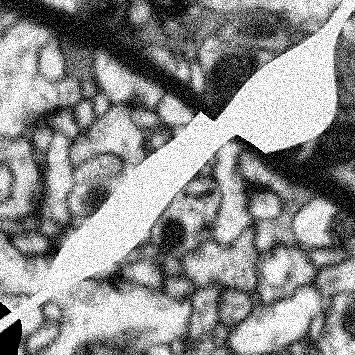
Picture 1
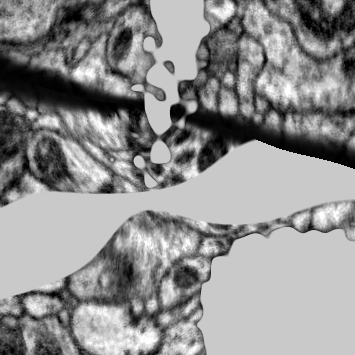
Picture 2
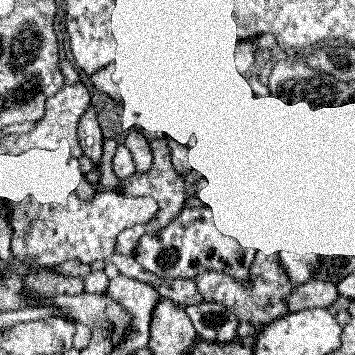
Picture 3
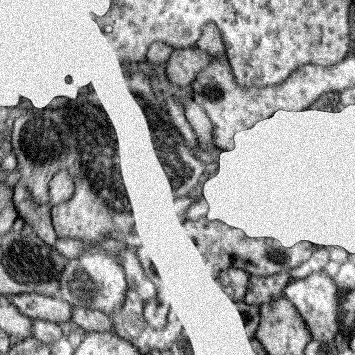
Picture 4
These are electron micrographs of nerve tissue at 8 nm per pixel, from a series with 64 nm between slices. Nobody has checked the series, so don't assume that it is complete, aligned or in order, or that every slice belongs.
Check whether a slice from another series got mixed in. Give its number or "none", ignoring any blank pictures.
none

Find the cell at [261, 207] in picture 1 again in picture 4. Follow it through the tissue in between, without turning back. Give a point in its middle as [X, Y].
[96, 282]

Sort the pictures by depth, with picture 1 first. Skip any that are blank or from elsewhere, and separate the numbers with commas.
1, 2, 3, 4

